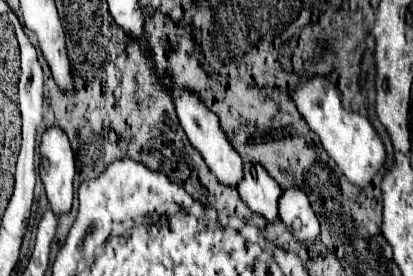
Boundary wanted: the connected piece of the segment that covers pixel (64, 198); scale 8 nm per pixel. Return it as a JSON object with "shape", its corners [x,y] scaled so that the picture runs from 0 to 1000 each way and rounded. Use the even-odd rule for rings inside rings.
{"shape":[[[114,467],[99,518],[99,649],[109,663],[114,721],[133,779],[157,779],[172,764],[182,685],[182,562],[172,518],[148,467]]]}

